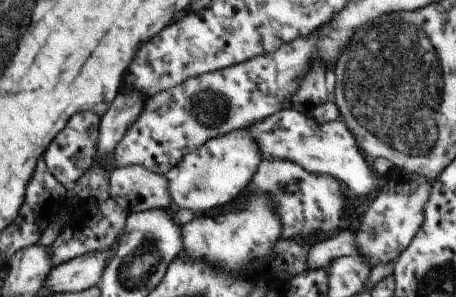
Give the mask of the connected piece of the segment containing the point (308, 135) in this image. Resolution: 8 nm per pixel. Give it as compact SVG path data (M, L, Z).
M280 109L244 129L260 152L262 162L286 160L298 164L308 173L329 175L344 183L356 197L365 197L376 187L377 180L366 165L364 153L358 149L356 138L342 119L334 118L318 124L309 115L302 115L295 109Z

